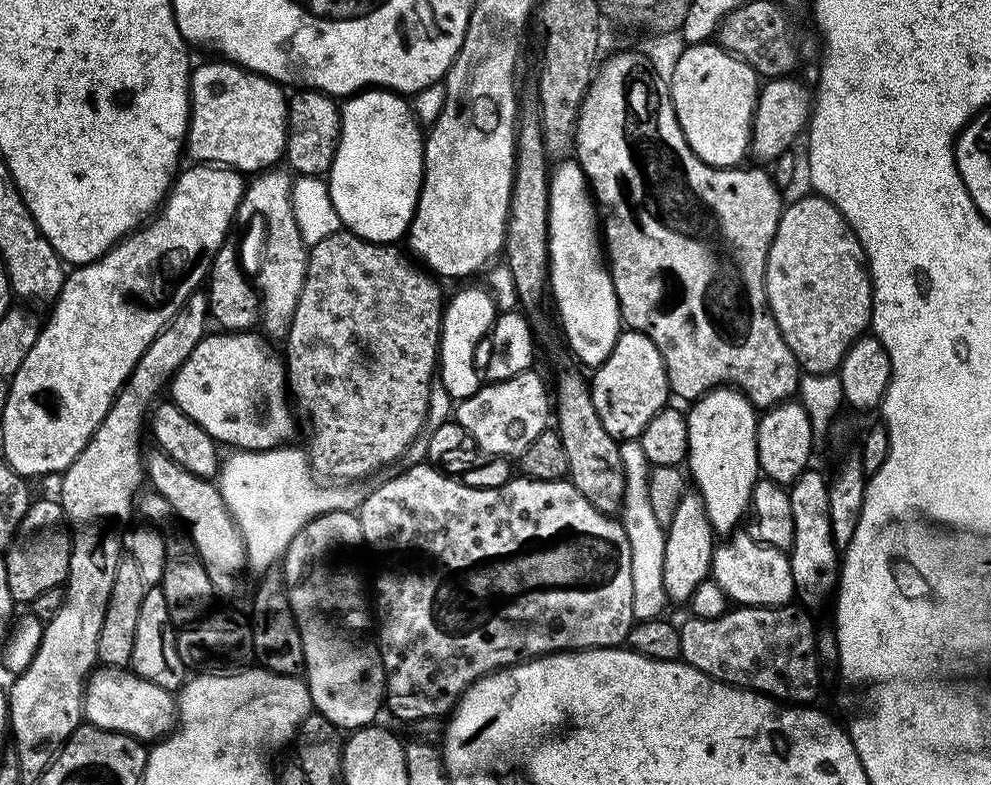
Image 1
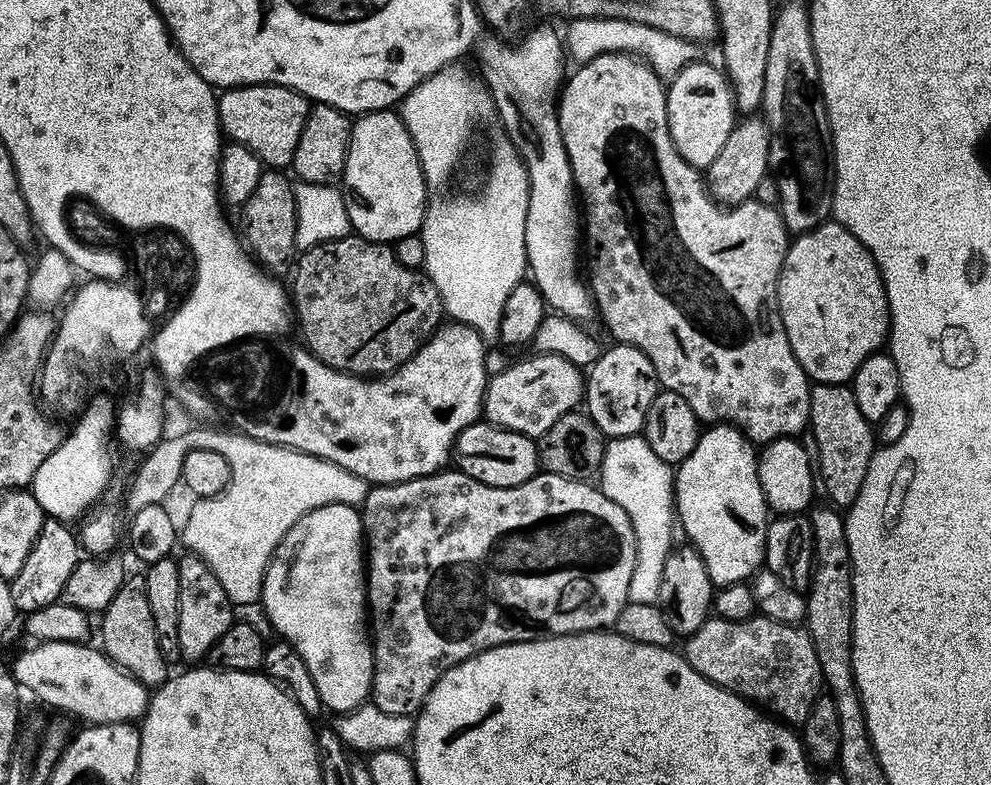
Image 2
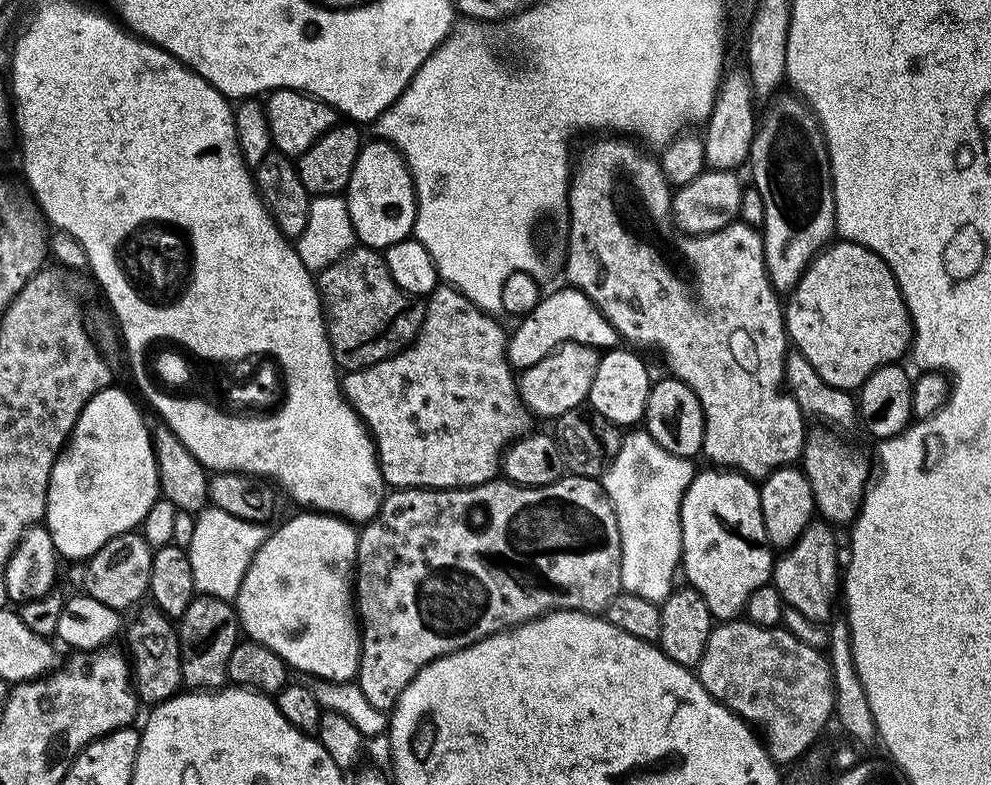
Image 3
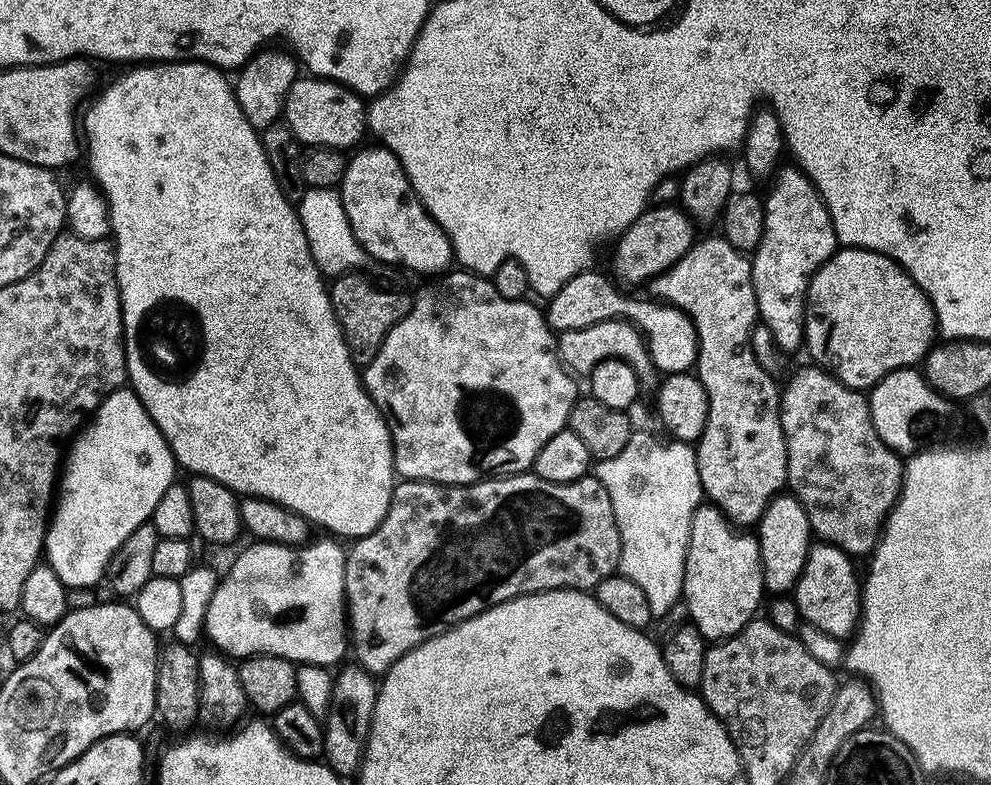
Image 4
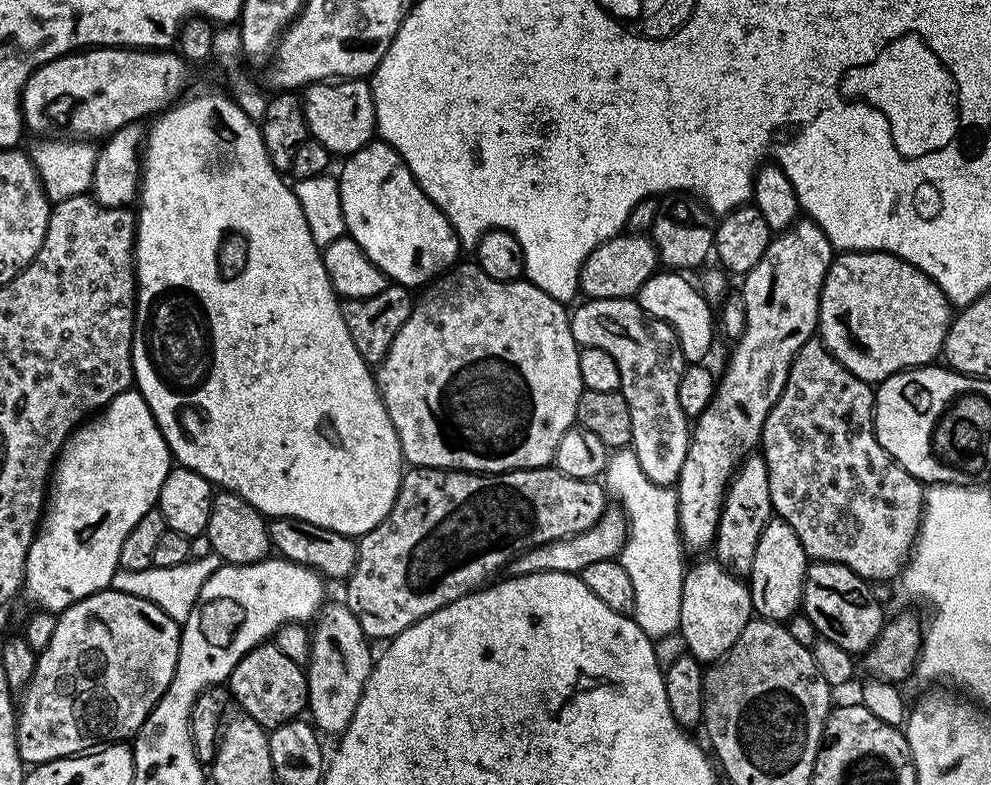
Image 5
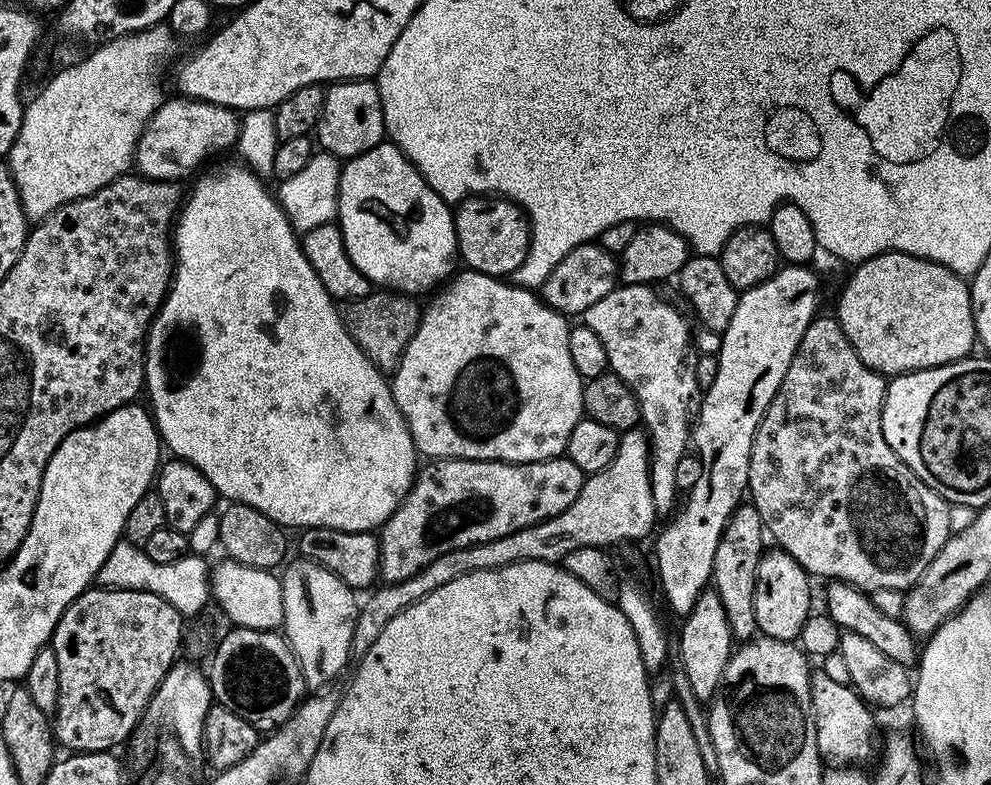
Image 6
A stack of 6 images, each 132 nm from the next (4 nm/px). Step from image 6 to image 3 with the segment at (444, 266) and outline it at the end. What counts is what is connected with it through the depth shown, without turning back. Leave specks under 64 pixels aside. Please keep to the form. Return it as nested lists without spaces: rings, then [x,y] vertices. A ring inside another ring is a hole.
[[[379,138],[373,141],[373,144],[365,143],[361,147],[358,162],[354,162],[354,174],[350,174],[346,199],[357,241],[363,247],[383,250],[394,242],[402,242],[413,235],[416,227],[416,187],[412,184],[408,164],[400,151]]]

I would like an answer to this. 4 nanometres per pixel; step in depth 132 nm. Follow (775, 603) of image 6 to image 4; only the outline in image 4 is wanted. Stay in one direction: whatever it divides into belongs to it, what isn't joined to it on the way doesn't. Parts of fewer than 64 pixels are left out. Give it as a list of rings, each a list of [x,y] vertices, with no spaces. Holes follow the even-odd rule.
[[[781,494],[766,506],[758,525],[760,561],[764,567],[764,586],[772,594],[788,594],[806,566],[808,550],[814,543],[808,511],[791,494]]]

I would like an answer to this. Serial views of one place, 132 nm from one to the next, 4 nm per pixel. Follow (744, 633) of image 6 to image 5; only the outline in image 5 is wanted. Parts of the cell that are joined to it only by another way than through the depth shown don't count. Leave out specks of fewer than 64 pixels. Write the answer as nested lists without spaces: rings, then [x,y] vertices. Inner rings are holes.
[[[745,455],[728,482],[728,493],[724,495],[724,505],[718,518],[718,530],[714,541],[715,559],[735,576],[747,577],[754,566],[754,550],[758,550],[758,538],[762,538],[762,530],[766,530],[768,521],[773,519],[773,516],[770,474],[766,470],[763,455]]]

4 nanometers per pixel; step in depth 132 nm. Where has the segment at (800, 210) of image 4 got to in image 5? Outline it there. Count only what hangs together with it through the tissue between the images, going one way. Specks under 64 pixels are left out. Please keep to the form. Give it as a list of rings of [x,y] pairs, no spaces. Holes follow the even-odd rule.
[[[801,218],[785,232],[773,235],[770,246],[766,246],[766,254],[762,254],[762,262],[758,262],[754,270],[743,273],[742,295],[746,306],[746,326],[740,339],[735,341],[733,348],[736,349],[728,360],[728,369],[725,370],[724,376],[722,372],[719,377],[716,397],[702,415],[695,417],[691,425],[686,462],[682,462],[680,477],[674,485],[680,543],[689,553],[713,547],[724,495],[728,493],[728,482],[739,468],[746,450],[755,449],[759,445],[766,418],[786,386],[786,378],[790,374],[790,366],[798,350],[802,350],[804,343],[817,335],[820,323],[820,295],[833,259],[834,249],[824,231],[813,220]]]

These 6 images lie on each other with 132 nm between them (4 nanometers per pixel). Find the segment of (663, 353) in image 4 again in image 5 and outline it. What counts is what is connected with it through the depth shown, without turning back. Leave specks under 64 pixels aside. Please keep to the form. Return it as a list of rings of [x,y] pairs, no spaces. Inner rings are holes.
[[[671,270],[657,271],[640,287],[636,301],[646,316],[671,325],[687,363],[703,363],[708,358],[706,356],[714,342],[716,318],[711,303],[705,299],[699,287],[688,278],[683,273]]]

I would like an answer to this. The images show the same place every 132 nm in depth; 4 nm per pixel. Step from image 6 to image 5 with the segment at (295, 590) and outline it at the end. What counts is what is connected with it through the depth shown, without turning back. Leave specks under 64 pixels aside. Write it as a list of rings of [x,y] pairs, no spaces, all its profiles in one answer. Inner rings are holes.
[[[325,603],[315,617],[316,629],[313,627],[310,632],[311,648],[306,665],[311,723],[325,737],[333,738],[339,737],[346,726],[350,726],[350,718],[354,718],[354,710],[358,710],[358,702],[374,663],[374,652],[368,649],[370,641],[362,626],[358,626],[358,618],[354,618],[347,603],[339,603]]]

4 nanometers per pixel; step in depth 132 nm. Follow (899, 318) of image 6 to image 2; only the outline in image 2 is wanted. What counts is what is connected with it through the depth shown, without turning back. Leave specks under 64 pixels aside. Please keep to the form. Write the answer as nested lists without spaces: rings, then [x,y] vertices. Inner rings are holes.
[[[825,222],[808,232],[801,232],[788,245],[776,291],[782,326],[809,381],[817,384],[845,384],[875,352],[885,347],[890,336],[888,299],[882,274],[868,252],[850,230],[835,222]]]

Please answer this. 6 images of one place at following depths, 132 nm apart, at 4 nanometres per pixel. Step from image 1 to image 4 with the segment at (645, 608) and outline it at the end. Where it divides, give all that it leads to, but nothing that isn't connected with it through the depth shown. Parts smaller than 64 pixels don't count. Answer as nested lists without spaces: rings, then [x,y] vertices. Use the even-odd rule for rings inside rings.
[[[633,431],[630,442],[626,442],[626,450],[622,450],[622,454],[609,460],[601,460],[594,468],[596,479],[602,482],[602,486],[606,486],[606,494],[610,494],[610,502],[614,506],[618,522],[619,575],[630,578],[630,582],[636,583],[642,589],[642,594],[646,594],[646,602],[650,602],[652,615],[656,618],[666,615],[675,604],[681,603],[684,594],[684,563],[688,553],[692,516],[702,504],[695,447],[688,442],[667,443],[655,440],[648,432]]]

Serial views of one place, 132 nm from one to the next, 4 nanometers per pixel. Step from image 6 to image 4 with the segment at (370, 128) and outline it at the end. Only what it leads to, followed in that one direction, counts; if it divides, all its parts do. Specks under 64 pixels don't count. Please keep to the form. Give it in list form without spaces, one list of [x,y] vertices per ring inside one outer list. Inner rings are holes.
[[[311,74],[301,75],[290,86],[282,120],[301,145],[313,148],[355,149],[361,143],[359,140],[364,132],[366,136],[365,101],[345,84]]]

